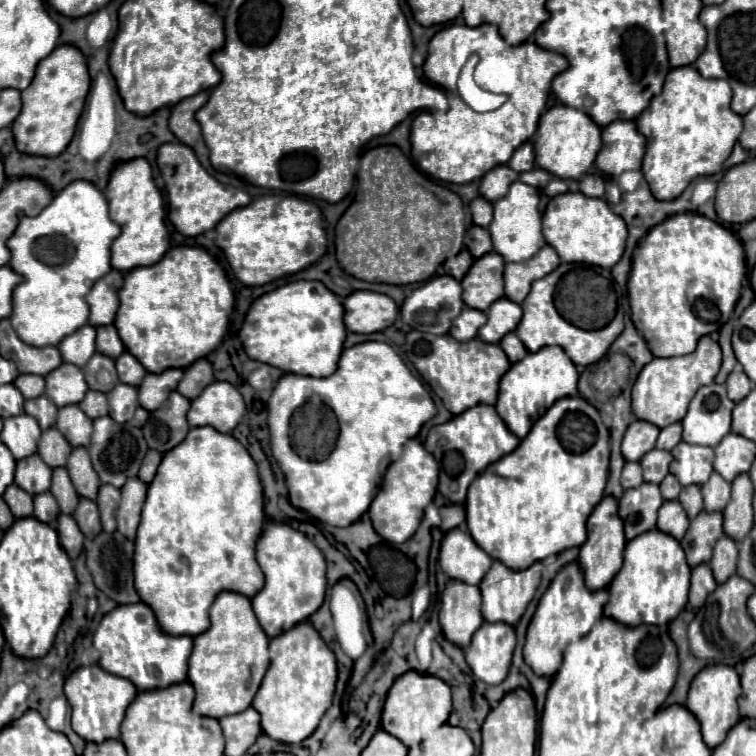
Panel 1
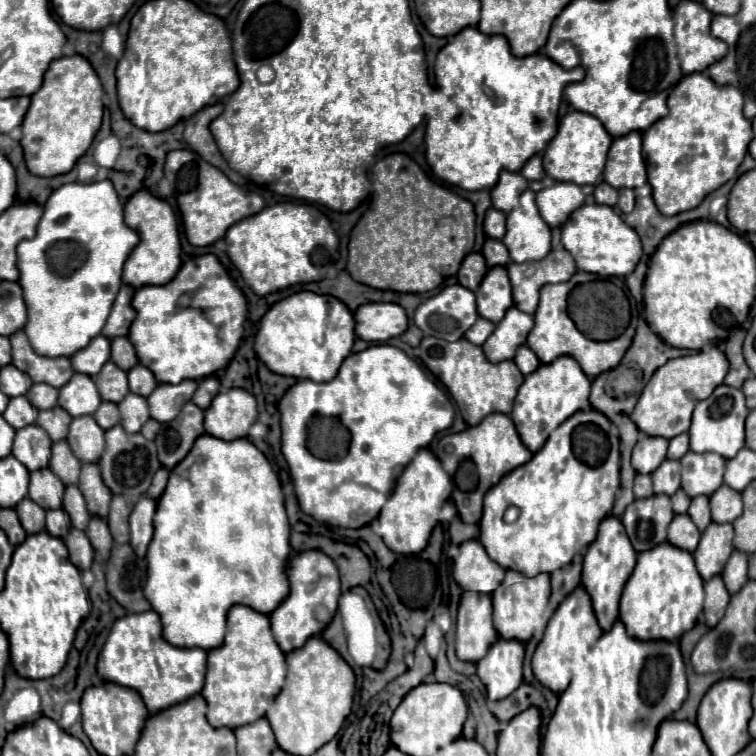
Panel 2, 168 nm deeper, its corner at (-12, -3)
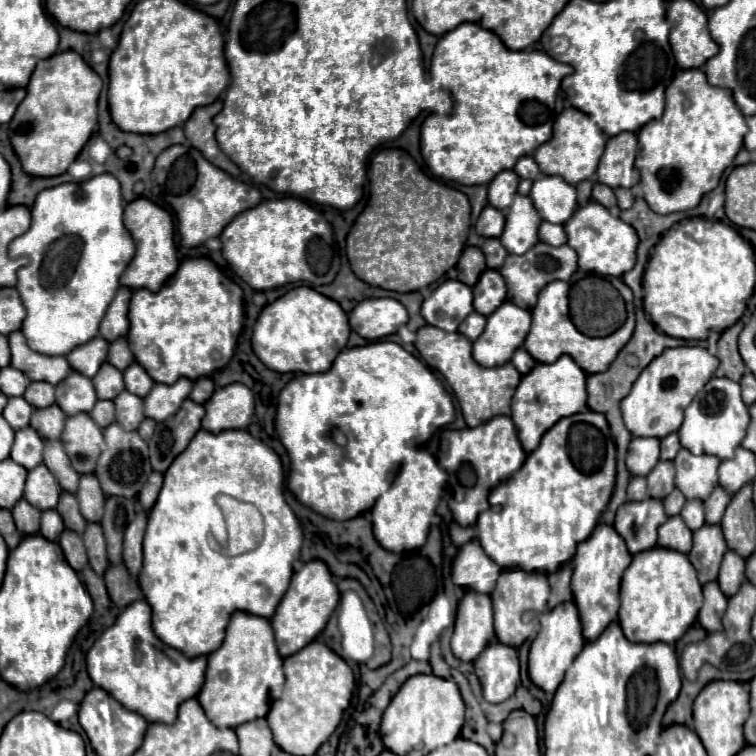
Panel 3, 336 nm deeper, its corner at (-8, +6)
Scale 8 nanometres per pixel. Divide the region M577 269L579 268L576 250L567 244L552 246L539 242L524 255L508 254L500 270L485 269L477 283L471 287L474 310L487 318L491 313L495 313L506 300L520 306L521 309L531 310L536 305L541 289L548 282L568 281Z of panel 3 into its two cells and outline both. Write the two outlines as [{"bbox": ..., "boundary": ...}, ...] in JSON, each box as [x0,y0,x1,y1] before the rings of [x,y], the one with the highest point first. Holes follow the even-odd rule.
[{"bbox":[499,242,577,310],"boundary":[[[539,242],[524,255],[508,254],[499,271],[506,282],[507,300],[521,309],[531,310],[536,305],[541,289],[548,282],[568,281],[577,269],[577,253],[572,247],[567,244],[552,246]]]},{"bbox":[471,269,507,318],"boundary":[[[485,269],[471,288],[474,310],[486,318],[507,300],[506,282],[498,269]]]}]

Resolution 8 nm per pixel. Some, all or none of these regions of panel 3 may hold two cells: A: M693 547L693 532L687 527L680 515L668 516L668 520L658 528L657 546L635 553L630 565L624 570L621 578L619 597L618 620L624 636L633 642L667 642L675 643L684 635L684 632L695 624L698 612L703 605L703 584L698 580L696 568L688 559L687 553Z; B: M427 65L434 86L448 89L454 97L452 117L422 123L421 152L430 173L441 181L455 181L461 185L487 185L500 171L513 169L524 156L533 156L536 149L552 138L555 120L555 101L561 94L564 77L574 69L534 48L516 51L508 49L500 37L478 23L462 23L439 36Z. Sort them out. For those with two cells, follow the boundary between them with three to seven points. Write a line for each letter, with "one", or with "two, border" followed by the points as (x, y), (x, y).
A: two, border (657, 546), (665, 545), (668, 548), (678, 549), (686, 554)
B: one

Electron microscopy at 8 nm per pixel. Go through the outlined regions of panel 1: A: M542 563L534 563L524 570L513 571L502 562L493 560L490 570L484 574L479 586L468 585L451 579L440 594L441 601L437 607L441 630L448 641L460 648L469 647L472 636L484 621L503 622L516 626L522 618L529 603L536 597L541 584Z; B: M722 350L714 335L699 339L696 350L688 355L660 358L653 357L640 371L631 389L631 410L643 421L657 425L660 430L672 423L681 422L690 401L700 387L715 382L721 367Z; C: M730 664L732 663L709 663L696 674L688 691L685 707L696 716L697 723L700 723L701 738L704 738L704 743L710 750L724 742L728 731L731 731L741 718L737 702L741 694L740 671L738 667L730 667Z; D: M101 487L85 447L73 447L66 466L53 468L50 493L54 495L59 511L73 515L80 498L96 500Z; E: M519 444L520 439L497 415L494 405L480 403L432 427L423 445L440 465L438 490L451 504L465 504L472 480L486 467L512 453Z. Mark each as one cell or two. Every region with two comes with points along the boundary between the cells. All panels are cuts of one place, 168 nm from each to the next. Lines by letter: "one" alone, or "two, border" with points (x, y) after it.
A: two, border (479, 586), (480, 612), (485, 619)
B: one
C: one
D: two, border (65, 466), (64, 468), (67, 471), (72, 486), (80, 497)
E: one

